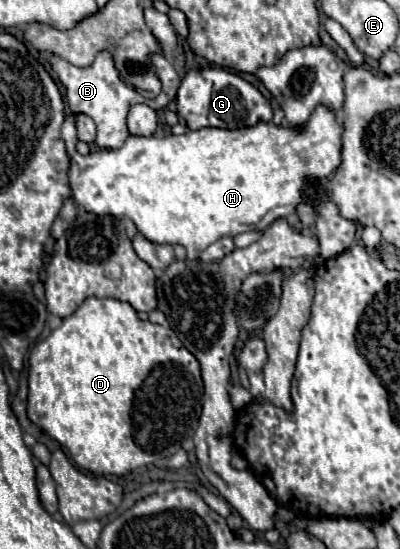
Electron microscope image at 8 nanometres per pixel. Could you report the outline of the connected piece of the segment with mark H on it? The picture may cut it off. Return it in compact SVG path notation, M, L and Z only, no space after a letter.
M323 105L313 111L309 123L301 129L257 123L257 127L245 127L237 131L205 127L167 137L129 135L121 149L103 149L89 155L79 155L75 149L78 142L77 131L71 117L65 119L61 135L71 159L69 183L71 197L77 207L83 207L85 211L95 215L111 215L117 219L127 217L137 225L139 233L145 239L159 245L183 245L187 249L189 261L195 261L195 253L205 251L221 237L233 237L249 231L251 227L261 231L265 223L273 223L273 219L279 217L289 217L301 201L299 187L303 187L305 179L329 177L341 163L341 123L337 119L337 113Z

